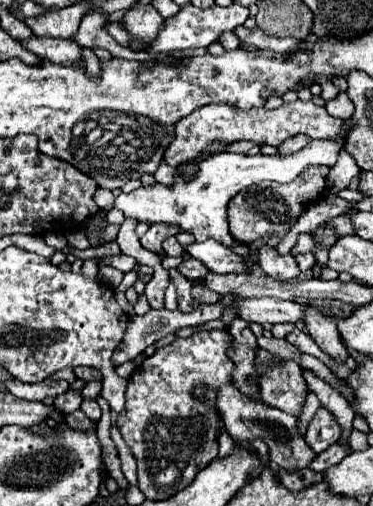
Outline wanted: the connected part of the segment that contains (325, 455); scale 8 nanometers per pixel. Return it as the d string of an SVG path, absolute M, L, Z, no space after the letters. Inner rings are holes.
M336 442L334 446L330 446L330 448L324 450L322 454L318 454L318 462L312 462L310 468L316 470L316 472L324 472L326 468L338 464L348 452L350 452L350 444L346 444L346 442Z

